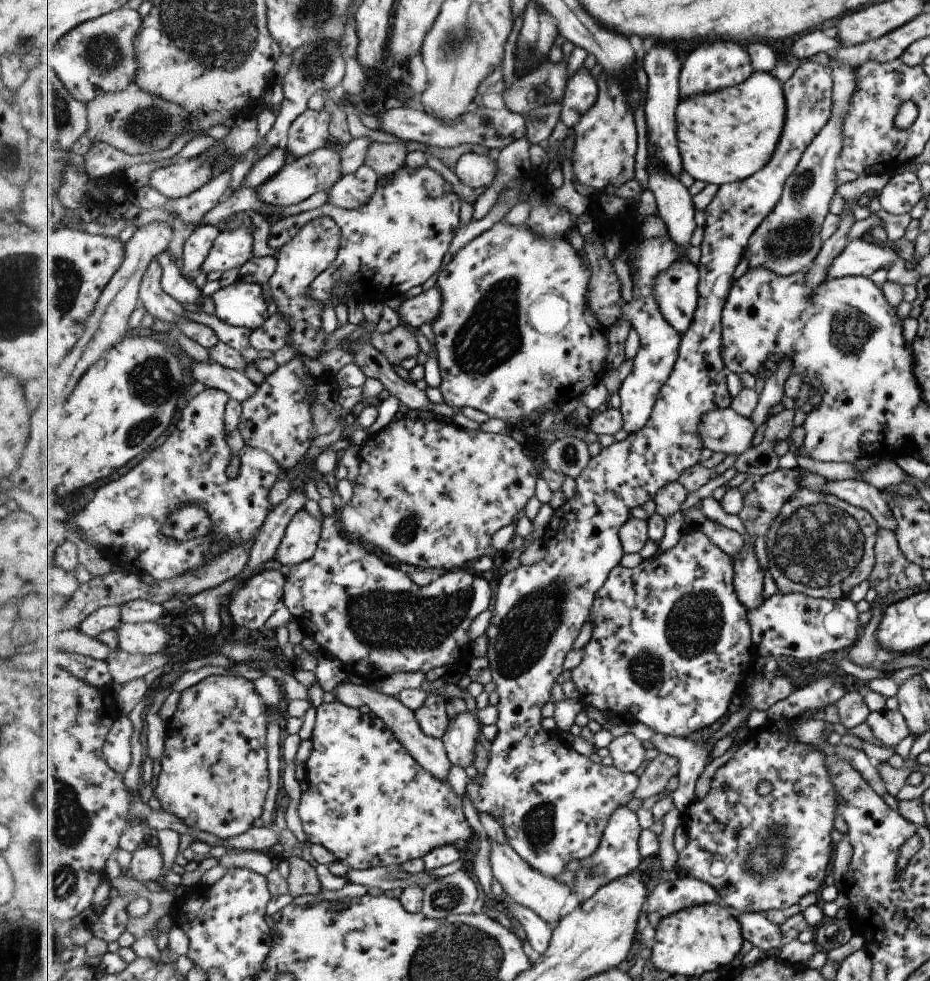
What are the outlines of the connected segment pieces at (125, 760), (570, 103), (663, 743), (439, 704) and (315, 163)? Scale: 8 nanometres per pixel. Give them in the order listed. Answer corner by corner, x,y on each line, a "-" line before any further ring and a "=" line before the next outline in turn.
129,715
118,718
110,728
104,748
108,765
119,774
125,774
131,766
131,738
133,722
=
583,66
568,80
562,102
561,118
567,127
577,126
581,117
597,104
597,96
599,96
597,79
591,76
591,70
=
655,733
650,740
660,753
669,754
681,760
681,772
678,774
678,788
671,794
669,804
677,807
681,814
695,802
695,782
705,768
711,764
714,744
707,741
693,741
687,738
=
428,695
424,703
415,710
417,720
425,734
443,738
449,728
449,716
445,710
447,699
441,695
=
325,145
325,147
317,149
311,154
289,160
273,178
269,178
267,182
263,182
257,188
257,194
268,205
289,207
301,204
314,194
323,192
323,190
331,190
333,185
338,183
342,177
340,150
333,150
333,148
327,148

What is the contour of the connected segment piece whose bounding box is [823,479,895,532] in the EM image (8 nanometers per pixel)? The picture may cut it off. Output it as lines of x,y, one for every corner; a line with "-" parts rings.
863,480
827,481
823,488
827,495
833,495
847,501
851,506
868,511
875,519
878,528
895,532
895,520
887,508
885,498
881,498
881,492
865,484

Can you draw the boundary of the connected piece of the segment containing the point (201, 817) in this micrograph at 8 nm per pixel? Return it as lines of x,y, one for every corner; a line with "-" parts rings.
211,675
201,680
199,684
195,684
191,688
184,690
181,695
181,702
177,712
173,715
167,728
167,740
165,742
165,754
160,758
161,771
157,777
157,790
153,791
154,796
159,800
161,810
167,811
169,814
175,814
180,820
183,820
187,826
199,830
199,832
207,832
213,834
217,838
229,840
245,834
250,831
255,824
255,820
263,814
264,806
269,794
270,778
268,769
268,716
267,704
263,700
263,696
255,690
255,684
252,680
247,680
242,676
236,675

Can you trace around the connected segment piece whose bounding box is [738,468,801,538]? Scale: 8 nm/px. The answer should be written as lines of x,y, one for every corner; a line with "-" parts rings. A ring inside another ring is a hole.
780,468
773,474
755,477
753,491
744,497
745,506
738,514
750,537
768,535
785,502
800,489
799,476
798,468

